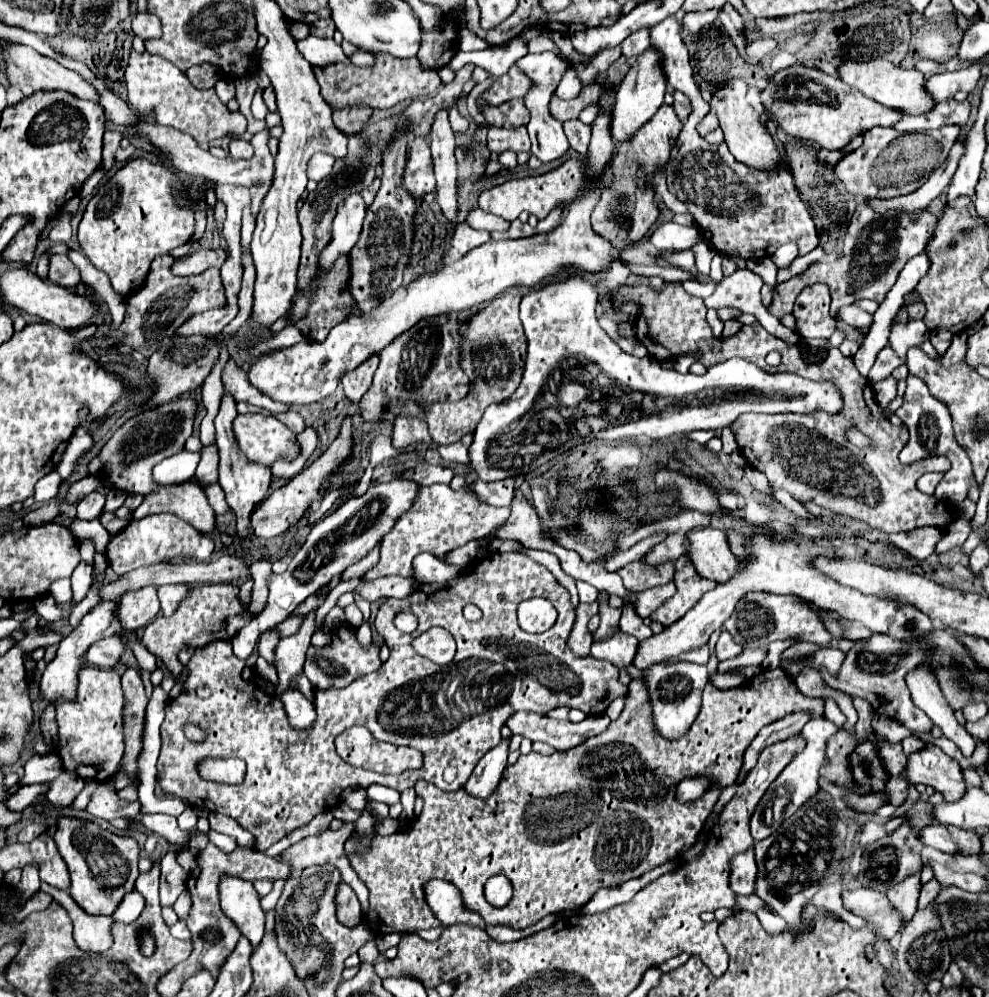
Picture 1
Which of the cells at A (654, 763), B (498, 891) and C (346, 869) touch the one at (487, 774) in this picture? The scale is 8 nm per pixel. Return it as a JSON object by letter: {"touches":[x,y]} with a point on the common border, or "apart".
{"A":{"touches":[488,796]},"B":"apart","C":"apart"}

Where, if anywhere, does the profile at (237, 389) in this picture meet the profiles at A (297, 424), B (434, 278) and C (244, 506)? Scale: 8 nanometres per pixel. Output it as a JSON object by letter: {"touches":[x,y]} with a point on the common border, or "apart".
{"A":{"touches":[284,411]},"B":{"touches":[265,393]},"C":{"touches":[232,395]}}

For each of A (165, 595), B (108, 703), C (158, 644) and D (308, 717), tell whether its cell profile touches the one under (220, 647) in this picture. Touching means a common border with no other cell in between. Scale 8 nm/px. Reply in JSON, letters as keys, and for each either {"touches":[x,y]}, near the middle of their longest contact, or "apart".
{"A":"apart","B":"apart","C":{"touches":[213,641]},"D":{"touches":[289,721]}}

